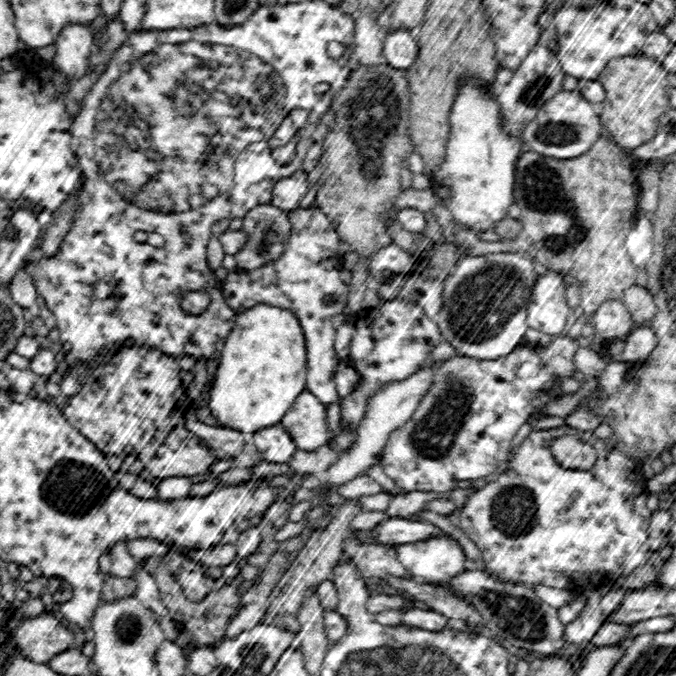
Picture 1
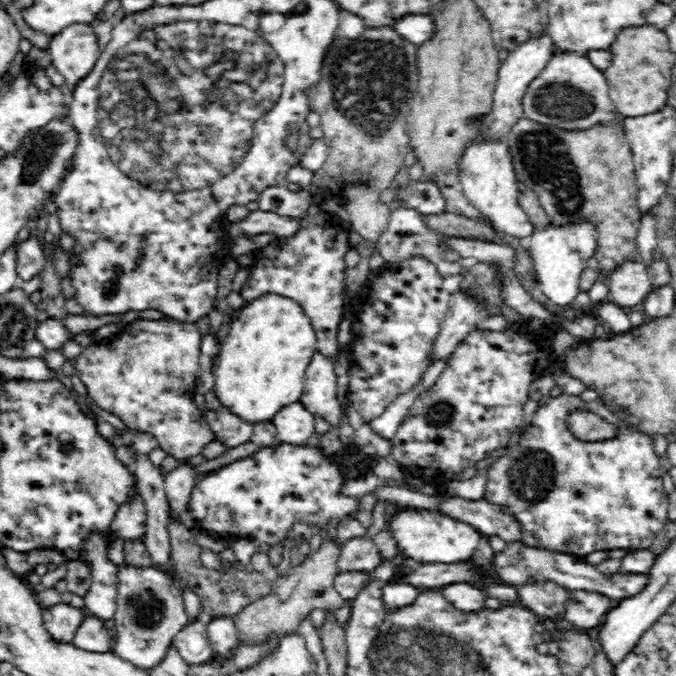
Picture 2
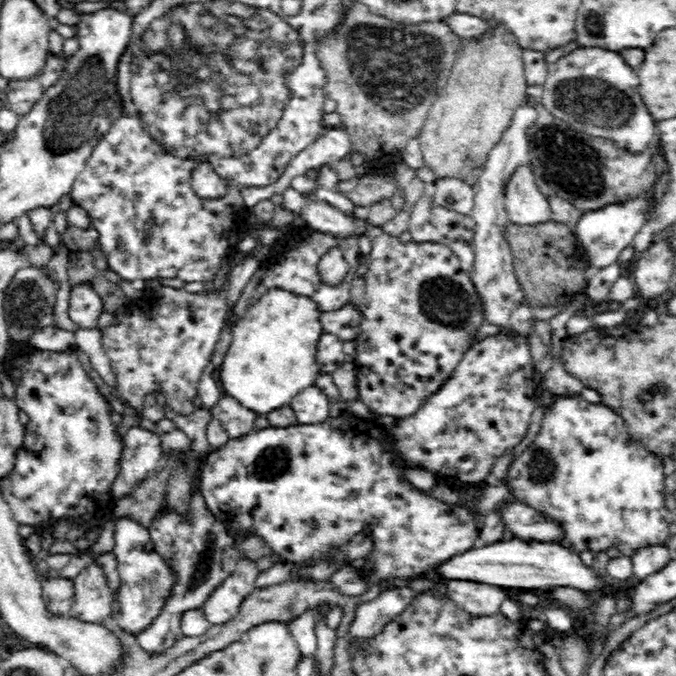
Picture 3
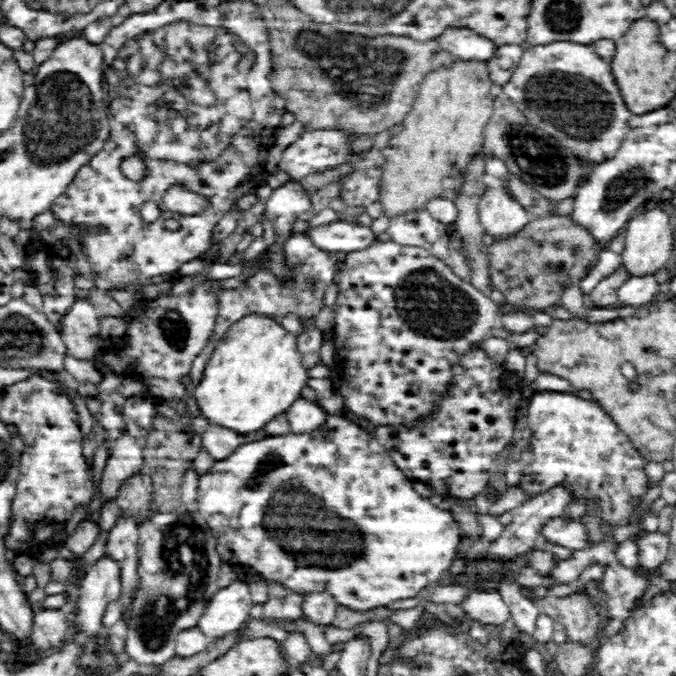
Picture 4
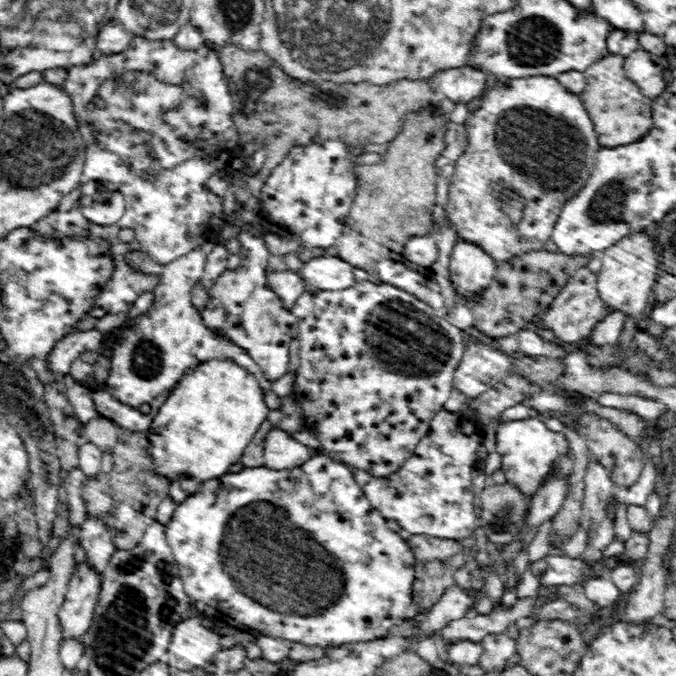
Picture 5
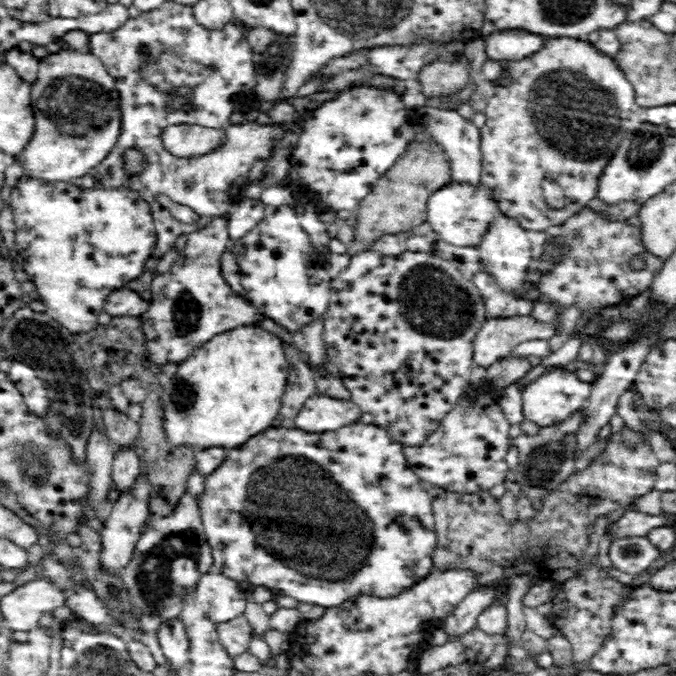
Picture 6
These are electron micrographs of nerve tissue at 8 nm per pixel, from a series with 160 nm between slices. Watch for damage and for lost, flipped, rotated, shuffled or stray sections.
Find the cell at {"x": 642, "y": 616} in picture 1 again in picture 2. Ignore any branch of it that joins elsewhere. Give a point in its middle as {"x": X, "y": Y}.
{"x": 520, "y": 565}

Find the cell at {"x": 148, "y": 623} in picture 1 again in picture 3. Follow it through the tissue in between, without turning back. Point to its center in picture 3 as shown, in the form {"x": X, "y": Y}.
{"x": 146, "y": 579}

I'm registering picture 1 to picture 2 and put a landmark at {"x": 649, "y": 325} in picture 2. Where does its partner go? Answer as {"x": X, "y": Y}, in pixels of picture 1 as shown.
{"x": 637, "y": 355}

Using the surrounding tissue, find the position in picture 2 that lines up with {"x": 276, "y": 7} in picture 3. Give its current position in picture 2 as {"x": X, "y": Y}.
{"x": 243, "y": 23}

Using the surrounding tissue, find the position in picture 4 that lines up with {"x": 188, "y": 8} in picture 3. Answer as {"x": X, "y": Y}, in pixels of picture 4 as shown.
{"x": 155, "y": 28}

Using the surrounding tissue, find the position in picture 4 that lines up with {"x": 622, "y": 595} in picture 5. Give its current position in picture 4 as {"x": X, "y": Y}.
{"x": 653, "y": 558}

